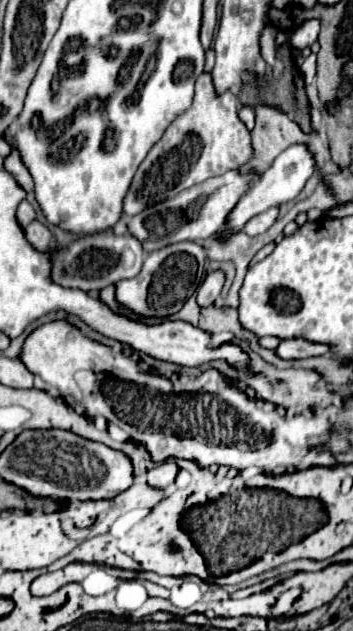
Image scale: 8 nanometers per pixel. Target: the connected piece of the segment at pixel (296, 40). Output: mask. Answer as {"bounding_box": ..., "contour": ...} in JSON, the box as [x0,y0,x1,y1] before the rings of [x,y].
{"bounding_box":[291,18,319,50],"contour":[[[313,18],[313,20],[307,20],[305,24],[301,24],[293,36],[291,36],[291,46],[293,48],[299,48],[303,50],[305,46],[311,46],[319,36],[319,20]]]}

